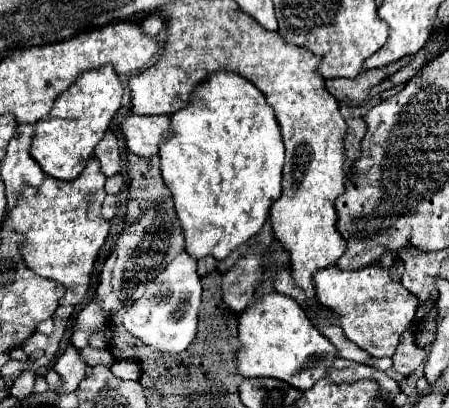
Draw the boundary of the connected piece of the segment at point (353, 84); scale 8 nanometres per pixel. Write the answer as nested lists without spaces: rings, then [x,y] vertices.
[[[395,61],[395,65],[387,65],[387,69],[369,69],[361,71],[355,79],[329,79],[325,81],[325,89],[343,105],[355,107],[357,103],[363,103],[369,95],[369,91],[391,77],[395,71],[399,71],[407,61]]]

